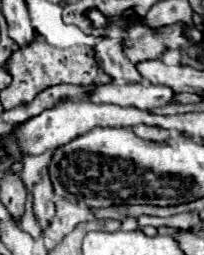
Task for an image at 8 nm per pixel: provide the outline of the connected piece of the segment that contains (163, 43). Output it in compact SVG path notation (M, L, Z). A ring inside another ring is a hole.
M176 22L172 26L162 26L158 30L148 30L144 26L134 26L128 36L128 58L136 64L150 58L160 58L166 50L188 46L188 38L184 36L184 22Z

